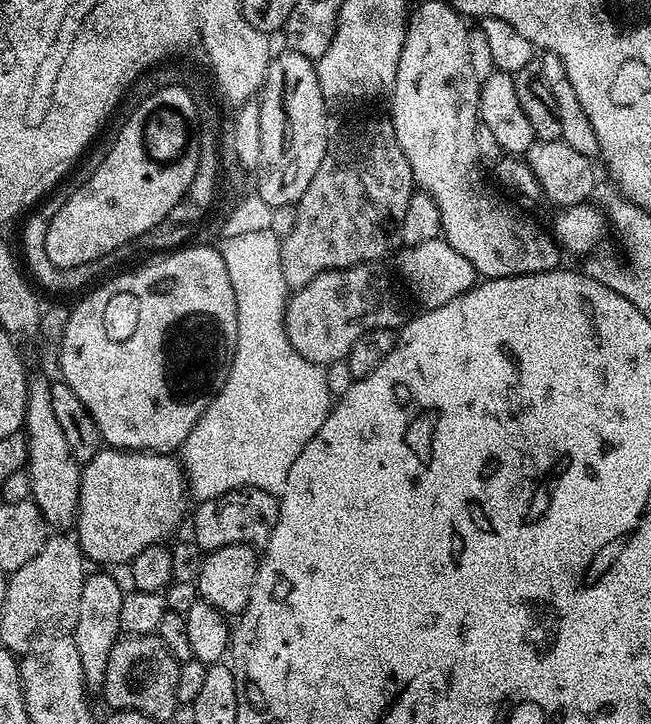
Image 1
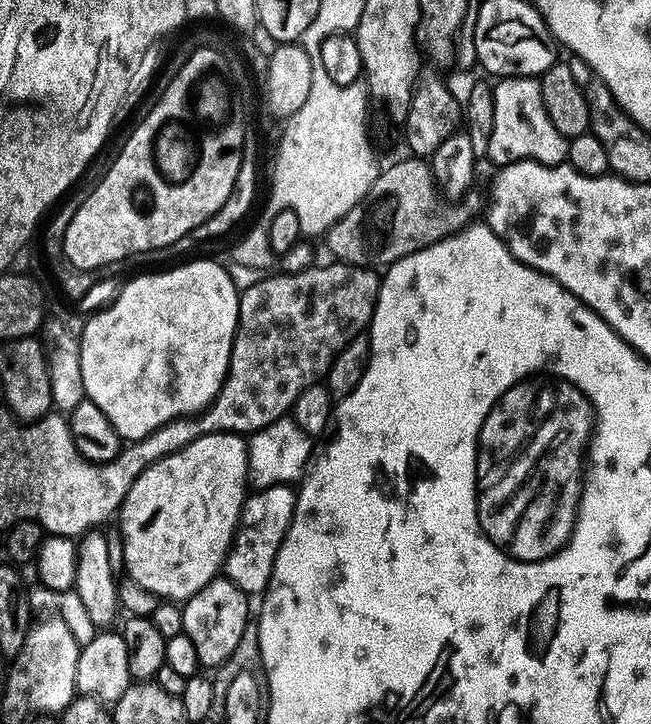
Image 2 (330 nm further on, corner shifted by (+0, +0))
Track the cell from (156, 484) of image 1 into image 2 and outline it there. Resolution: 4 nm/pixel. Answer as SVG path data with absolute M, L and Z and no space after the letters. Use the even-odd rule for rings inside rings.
M234 432L206 434L202 438L190 442L190 446L186 446L182 450L178 450L158 462L154 462L146 470L142 470L142 474L138 474L134 486L130 486L130 490L126 494L118 513L118 525L121 530L122 542L124 543L123 571L126 573L127 579L133 580L138 586L144 587L164 602L183 602L189 600L194 594L198 594L207 584L221 575L228 552L232 549L233 540L240 524L240 515L243 513L244 501L249 492L248 440L243 435Z

